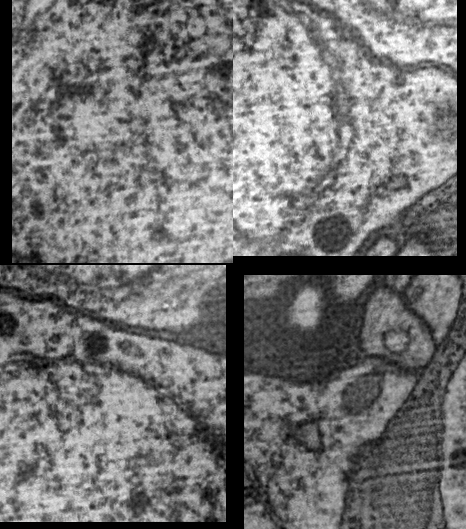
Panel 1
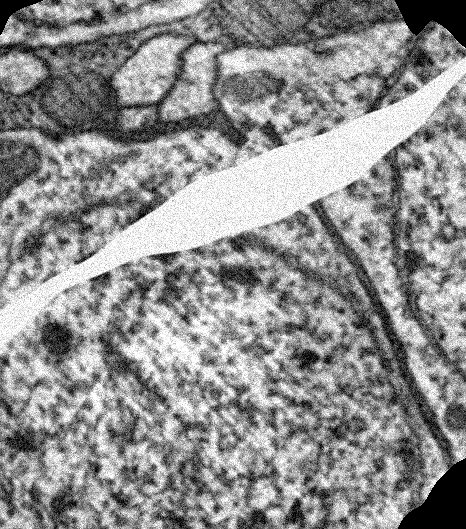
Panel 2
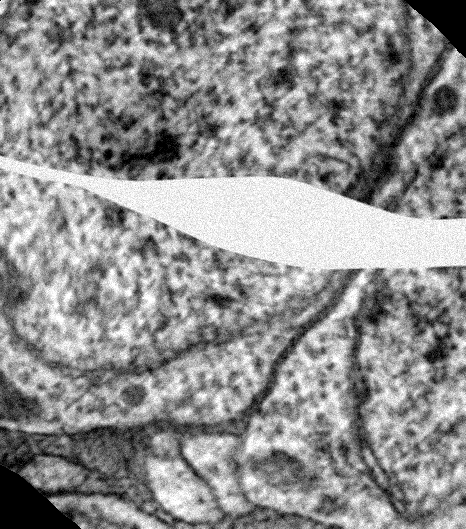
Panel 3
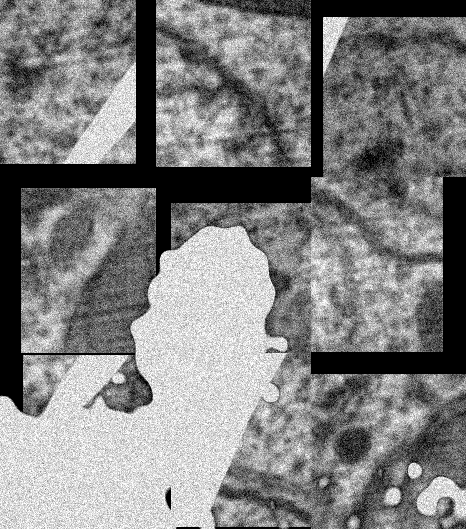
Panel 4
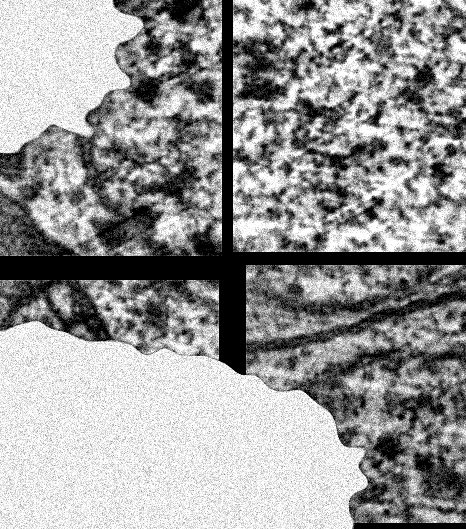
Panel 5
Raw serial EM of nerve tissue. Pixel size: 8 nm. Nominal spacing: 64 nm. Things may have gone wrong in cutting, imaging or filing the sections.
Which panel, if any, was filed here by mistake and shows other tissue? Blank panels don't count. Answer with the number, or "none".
none

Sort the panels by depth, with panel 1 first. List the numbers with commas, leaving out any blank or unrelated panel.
1, 4, 5, 2, 3

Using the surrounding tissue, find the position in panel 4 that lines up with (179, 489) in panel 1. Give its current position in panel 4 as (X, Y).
(203, 145)

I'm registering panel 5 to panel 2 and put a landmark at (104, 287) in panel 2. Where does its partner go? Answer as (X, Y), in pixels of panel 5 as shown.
(145, 157)

